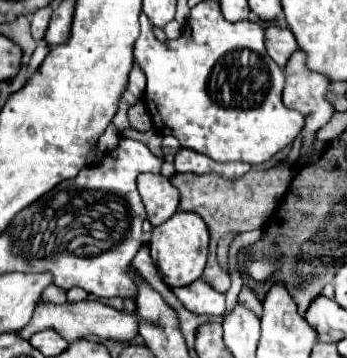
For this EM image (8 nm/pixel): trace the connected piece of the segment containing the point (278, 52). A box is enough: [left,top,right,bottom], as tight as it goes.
[264,26,298,68]

